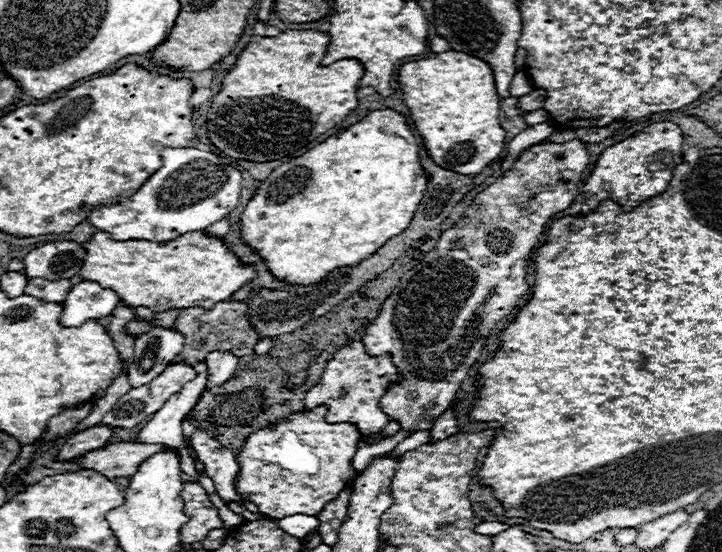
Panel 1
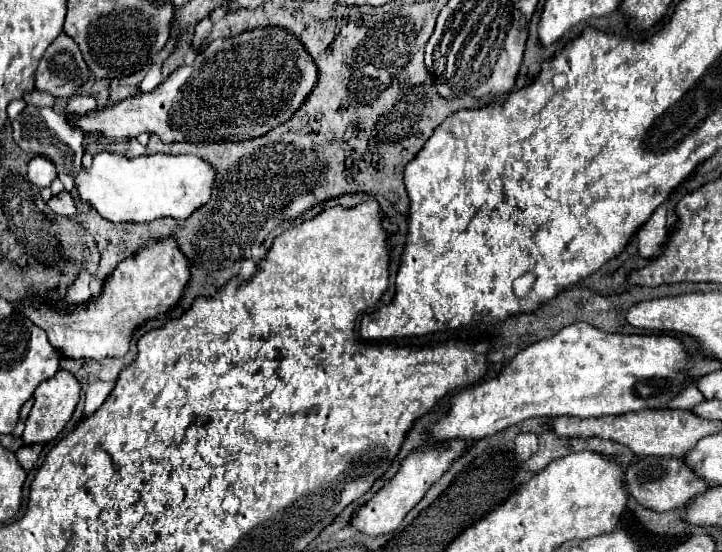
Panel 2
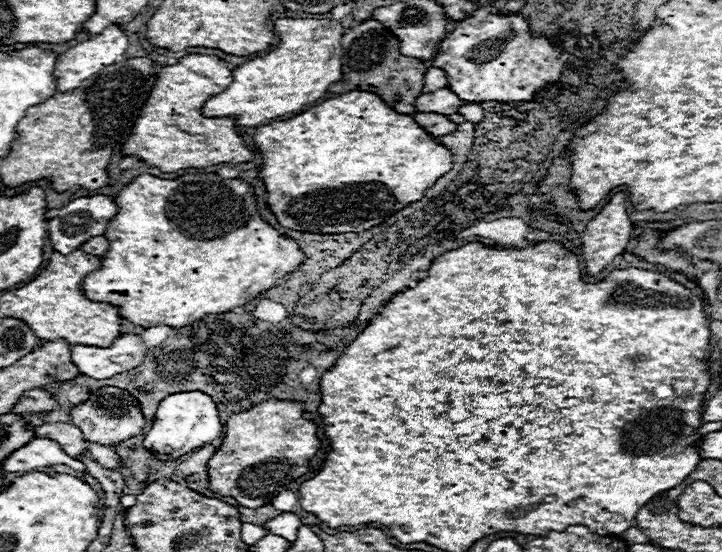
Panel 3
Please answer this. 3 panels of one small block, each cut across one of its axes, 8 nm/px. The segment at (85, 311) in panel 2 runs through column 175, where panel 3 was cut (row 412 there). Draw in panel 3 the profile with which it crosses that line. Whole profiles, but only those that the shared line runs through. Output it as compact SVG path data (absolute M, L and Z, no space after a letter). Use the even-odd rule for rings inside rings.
M268 400L264 404L252 406L246 412L228 418L224 426L224 442L216 450L216 454L208 462L208 476L210 476L210 490L234 498L238 504L246 508L260 508L270 504L280 492L288 490L288 486L308 472L308 462L316 456L322 442L316 436L316 424L302 418L304 404L290 402L290 400Z

